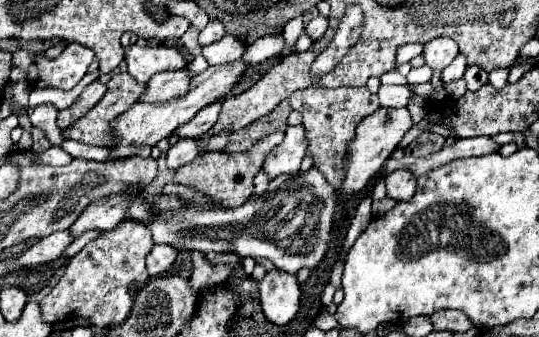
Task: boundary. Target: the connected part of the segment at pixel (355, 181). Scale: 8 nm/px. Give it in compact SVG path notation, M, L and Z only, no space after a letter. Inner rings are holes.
M379 108L371 116L363 118L357 124L353 140L347 144L347 154L343 158L345 178L341 182L341 188L337 190L337 196L341 200L347 200L347 198L359 194L367 186L371 176L383 168L385 160L391 156L391 152L397 148L397 144L401 142L401 138L405 136L405 132L411 126L413 126L413 122L411 122L411 114L407 108Z

